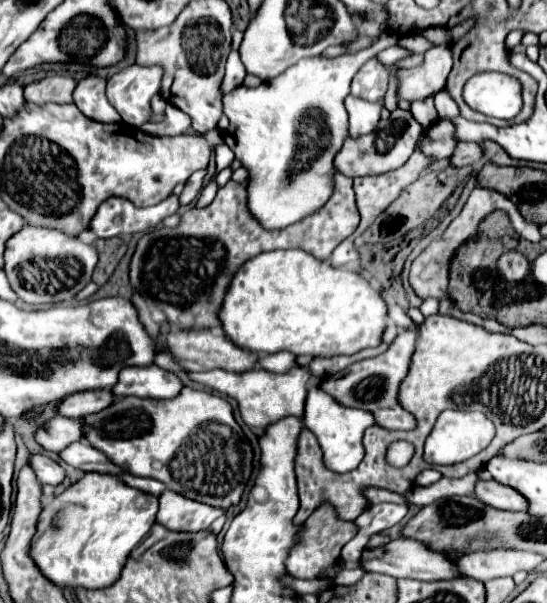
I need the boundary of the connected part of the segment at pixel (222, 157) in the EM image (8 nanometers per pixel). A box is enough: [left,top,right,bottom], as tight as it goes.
[214,145,234,171]

